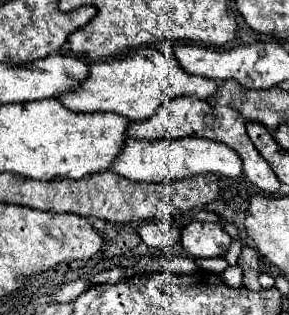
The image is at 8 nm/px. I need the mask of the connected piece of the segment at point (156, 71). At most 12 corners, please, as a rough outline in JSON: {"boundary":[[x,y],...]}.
{"boundary":[[141,47],[89,65],[61,97],[79,113],[147,121],[169,99],[207,101],[217,83]]}

